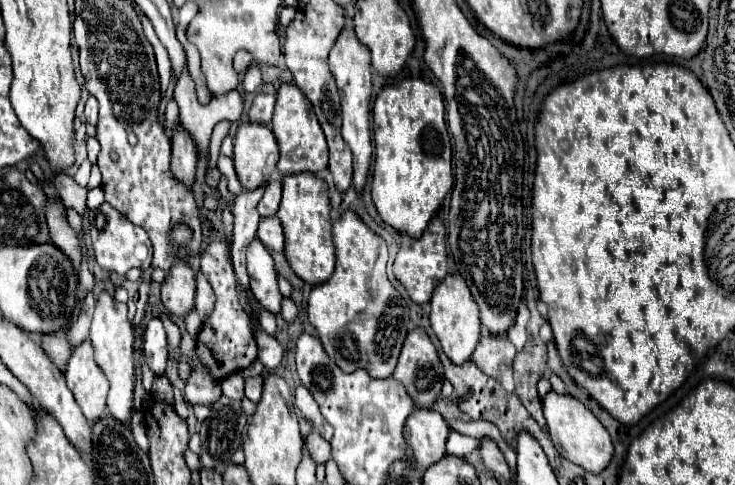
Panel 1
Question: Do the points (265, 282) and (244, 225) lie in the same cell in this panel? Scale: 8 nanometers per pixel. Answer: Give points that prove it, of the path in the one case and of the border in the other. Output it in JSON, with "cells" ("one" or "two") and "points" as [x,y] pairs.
{"cells":"two","points":[[249,287],[250,279],[248,278],[246,268],[246,254],[248,253],[249,245],[252,244],[252,242],[254,240],[257,240],[258,238]]}

